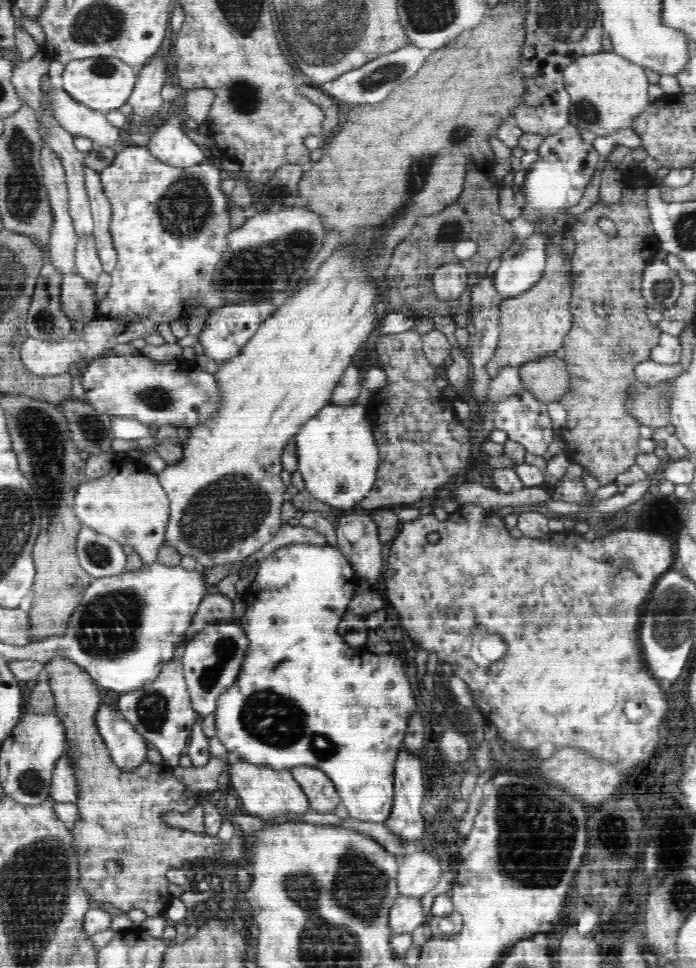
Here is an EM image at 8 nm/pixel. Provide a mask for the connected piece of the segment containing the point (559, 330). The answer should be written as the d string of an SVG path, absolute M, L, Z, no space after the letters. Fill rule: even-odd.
M553 243L546 244L546 256L547 264L540 281L523 294L504 299L499 305L501 334L497 350L490 359L490 362L485 366L487 373L492 377L495 377L500 371L500 368L504 366L520 368L524 363L531 360L542 359L546 355L554 354L555 351L562 348L564 338L572 329L573 316L570 310L573 282L571 256L566 255L560 246Z

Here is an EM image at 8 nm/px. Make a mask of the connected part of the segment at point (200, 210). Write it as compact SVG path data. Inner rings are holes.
M126 144L118 148L116 158L111 162L111 165L99 173L102 186L110 204L112 205L112 218L110 221L110 232L112 235L113 245L117 252L117 264L110 275L112 277L112 284L104 301L100 302L100 308L92 320L86 322L84 330L80 336L76 336L74 331L69 333L66 337L61 338L60 341L40 341L28 337L24 340L21 346L20 354L21 360L25 364L25 367L36 376L56 376L58 374L64 374L69 371L68 366L76 360L89 360L93 361L94 358L101 357L102 354L111 352L111 349L117 344L127 344L136 338L142 338L142 336L149 336L151 334L158 334L156 328L163 322L174 322L174 320L182 320L186 316L186 310L192 308L192 306L198 306L198 304L204 304L206 309L218 311L220 306L228 305L228 301L224 301L224 294L216 292L216 288L212 288L210 282L215 282L212 278L212 270L218 266L218 260L222 259L222 252L226 250L226 236L228 236L231 230L230 217L228 214L228 202L226 202L226 196L220 194L220 170L180 170L174 165L168 166L161 160L158 160L148 147Z

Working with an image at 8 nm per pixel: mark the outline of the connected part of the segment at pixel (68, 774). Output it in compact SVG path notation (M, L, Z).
M64 754L54 767L50 797L55 802L75 803L78 798L78 783L74 777L74 767L70 755Z

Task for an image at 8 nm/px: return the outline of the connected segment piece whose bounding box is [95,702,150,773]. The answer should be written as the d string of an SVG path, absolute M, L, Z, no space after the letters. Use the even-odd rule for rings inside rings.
M102 702L96 711L95 723L113 764L121 768L122 772L134 773L147 762L150 745L120 711L113 710Z

